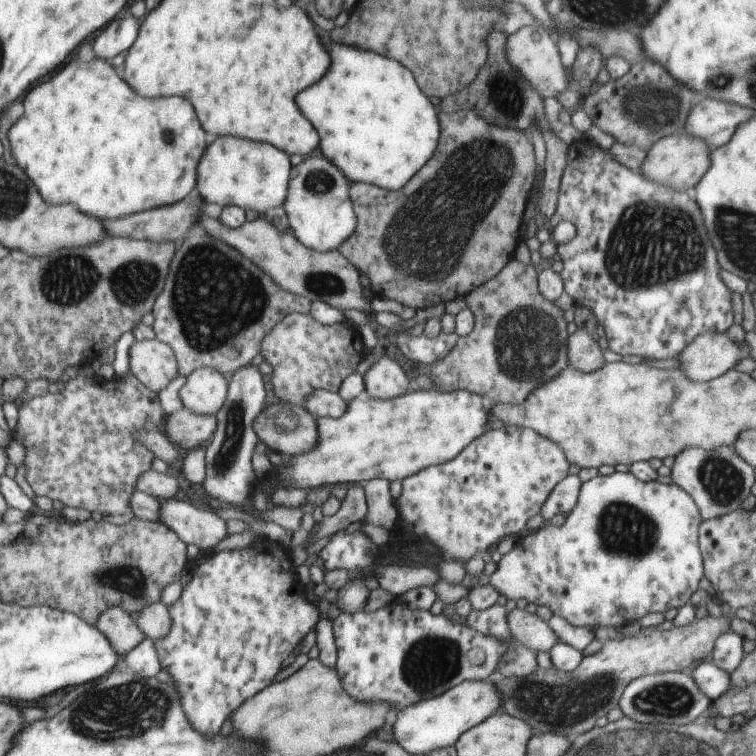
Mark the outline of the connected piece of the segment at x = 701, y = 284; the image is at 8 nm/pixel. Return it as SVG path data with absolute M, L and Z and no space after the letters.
M581 139L569 145L556 212L549 218L553 227L562 221L569 221L576 228L574 238L567 244L556 244L555 250L564 264L561 275L566 294L572 296L576 306L586 306L596 316L612 352L637 356L639 360L674 360L696 336L726 333L733 324L733 291L720 278L716 250L704 226L700 206L691 193L660 186L639 169L616 164L608 150L588 146Z

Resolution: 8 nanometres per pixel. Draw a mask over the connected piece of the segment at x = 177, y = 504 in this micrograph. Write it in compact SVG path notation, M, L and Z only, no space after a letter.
M177 499L160 500L160 524L168 525L184 541L201 551L212 551L228 535L222 516L196 508L190 502Z

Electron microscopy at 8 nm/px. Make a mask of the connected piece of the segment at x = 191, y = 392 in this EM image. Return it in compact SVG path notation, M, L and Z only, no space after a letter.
M199 368L187 376L187 383L179 390L178 396L184 409L214 416L224 404L228 384L216 368Z

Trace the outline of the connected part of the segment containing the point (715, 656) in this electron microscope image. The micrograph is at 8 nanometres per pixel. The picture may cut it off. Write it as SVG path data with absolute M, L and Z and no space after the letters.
M730 630L716 639L710 660L718 668L731 673L740 666L744 656L744 639Z

